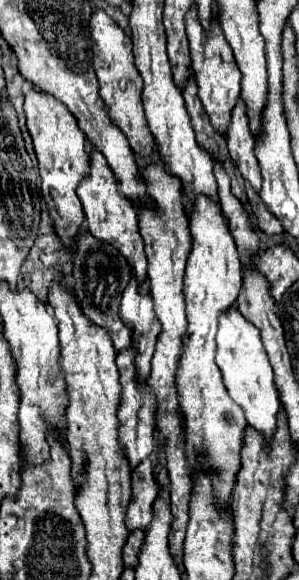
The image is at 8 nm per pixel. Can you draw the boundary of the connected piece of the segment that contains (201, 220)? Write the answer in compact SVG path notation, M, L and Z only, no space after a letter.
M200 194L190 202L190 234L192 234L192 252L188 256L186 278L184 278L184 296L186 296L186 314L188 314L188 334L184 336L184 358L178 374L180 406L186 422L186 450L192 470L198 468L196 454L206 452L210 466L216 470L214 486L218 500L230 500L234 490L234 478L240 470L240 446L242 430L246 418L242 408L230 398L220 368L214 362L216 356L216 328L218 314L224 308L236 302L236 296L242 286L242 266L236 254L234 238L228 230L226 216L212 198Z

